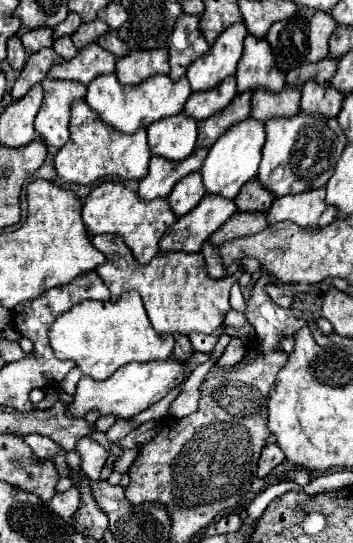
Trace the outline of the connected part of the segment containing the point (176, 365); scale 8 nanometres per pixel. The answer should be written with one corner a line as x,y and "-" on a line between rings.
170,355
168,359
152,359
146,363
130,363
124,365
124,369
116,371
108,381
92,381
90,377
82,377
74,395
74,403
68,405
68,415
70,417
84,417
90,409
100,411
102,415
116,415
122,419
130,419
150,405
158,403
166,393
170,393
176,385
186,381
192,371
186,369
188,359
176,359

